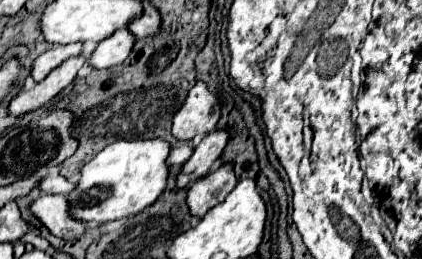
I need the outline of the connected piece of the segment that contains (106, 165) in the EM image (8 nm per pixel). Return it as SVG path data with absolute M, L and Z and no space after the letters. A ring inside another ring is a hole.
M119 139L99 151L81 167L81 177L69 193L69 213L83 223L109 223L131 217L149 207L167 185L167 155L169 143L163 139L125 141Z

